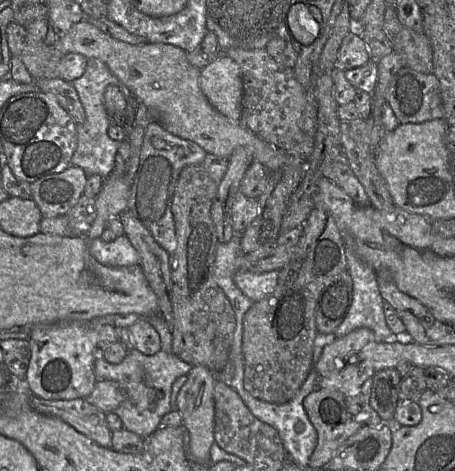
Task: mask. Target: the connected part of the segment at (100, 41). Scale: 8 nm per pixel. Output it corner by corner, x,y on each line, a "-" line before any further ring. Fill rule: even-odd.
86,19
74,24
69,32
58,40
58,48
63,55
77,53
86,59
96,58
104,62
109,70
126,86
134,98
141,102
149,111
151,119
159,122
165,130
182,139
198,144
207,154
228,158
240,146
246,147
252,153
254,161
263,164
270,172
276,172
290,161
301,160
293,158
283,149
264,141
248,130
241,121
234,121
218,112
203,94
200,85
200,69
195,68
187,59
187,52
181,48
163,43
142,43
131,45
103,33

